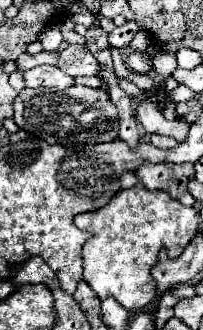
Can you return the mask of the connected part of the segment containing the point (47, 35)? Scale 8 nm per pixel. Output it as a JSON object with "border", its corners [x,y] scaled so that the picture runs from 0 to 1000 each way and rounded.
{"border":[[[236,79],[217,85],[217,97],[187,109],[187,127],[207,133],[222,155],[276,155],[296,127],[305,127],[305,97],[286,79]]]}

